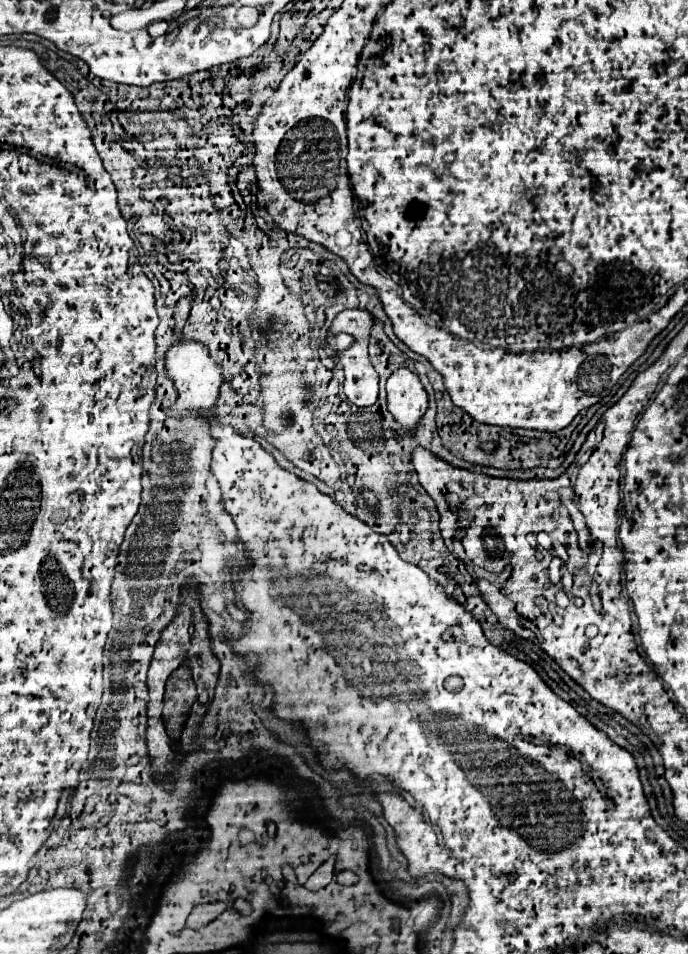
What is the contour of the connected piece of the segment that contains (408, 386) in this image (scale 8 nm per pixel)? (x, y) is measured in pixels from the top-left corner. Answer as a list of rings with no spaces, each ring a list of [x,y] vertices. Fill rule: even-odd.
[[[400,369],[386,383],[388,411],[402,427],[412,427],[420,421],[428,407],[428,395],[420,379],[410,369]]]

